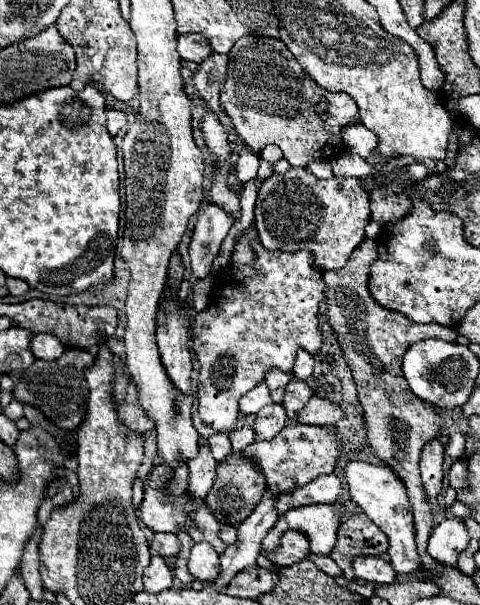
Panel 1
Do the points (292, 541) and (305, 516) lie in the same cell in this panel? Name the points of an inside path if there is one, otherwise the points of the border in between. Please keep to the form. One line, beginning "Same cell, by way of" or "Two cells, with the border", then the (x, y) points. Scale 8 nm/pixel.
Two cells, with the border (262, 551), (274, 552), (278, 548), (285, 532), (292, 530), (307, 536), (310, 543), (310, 553)

